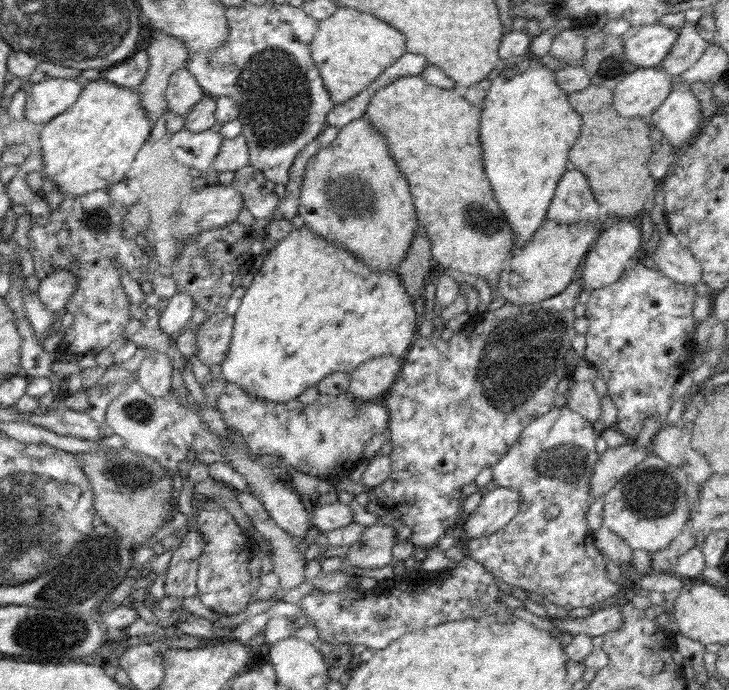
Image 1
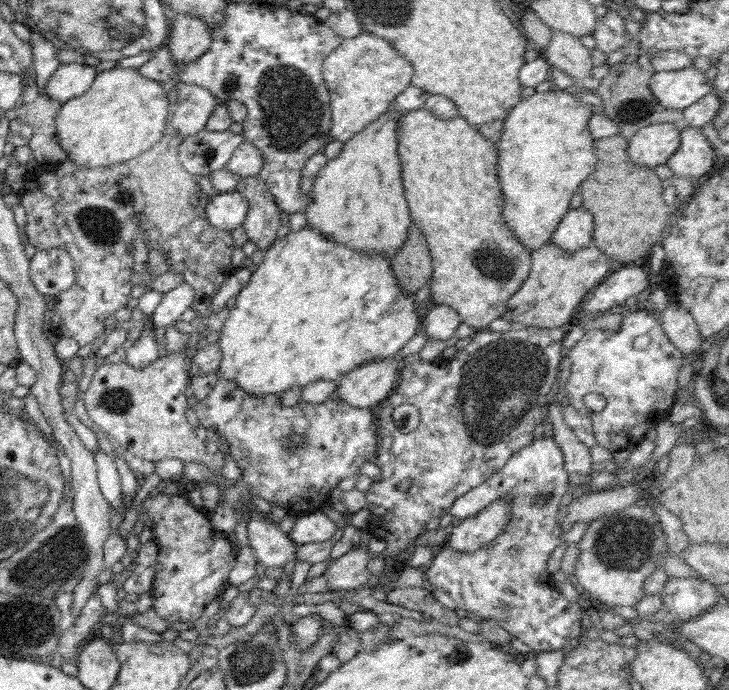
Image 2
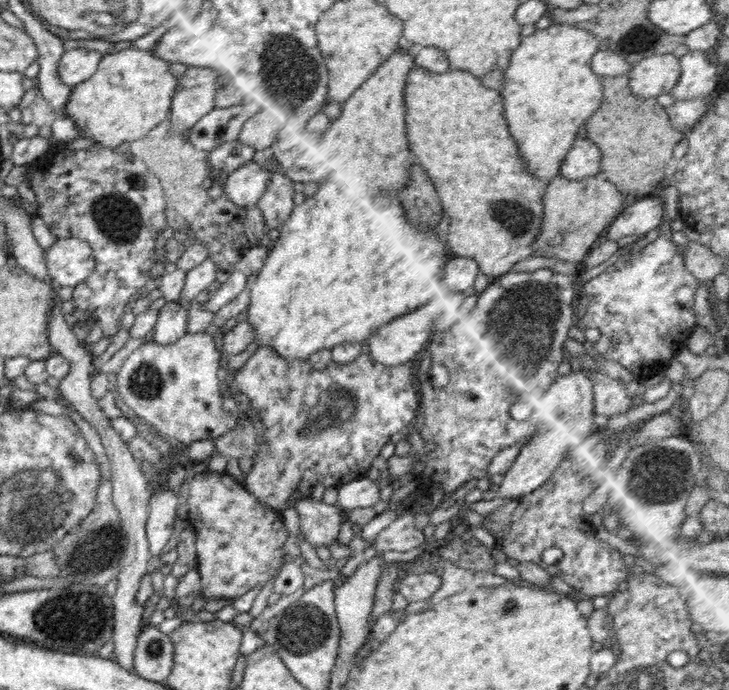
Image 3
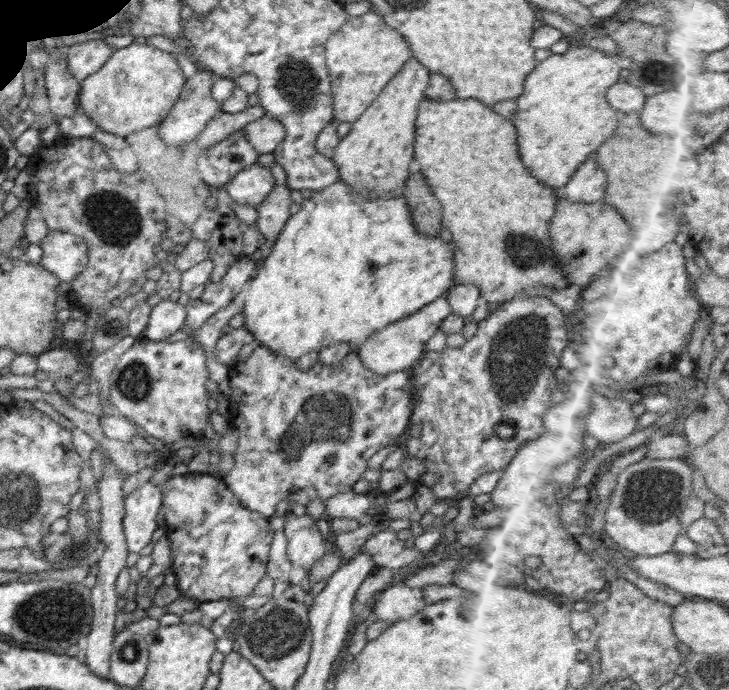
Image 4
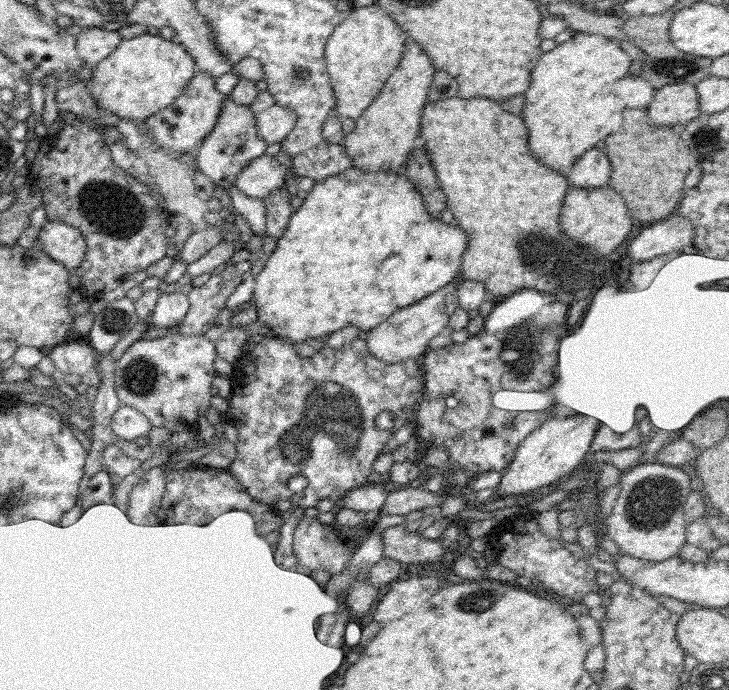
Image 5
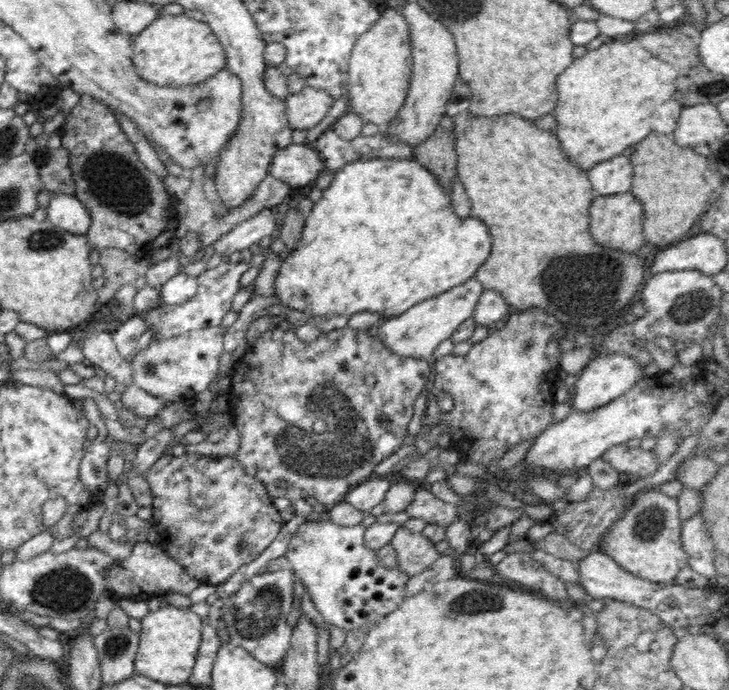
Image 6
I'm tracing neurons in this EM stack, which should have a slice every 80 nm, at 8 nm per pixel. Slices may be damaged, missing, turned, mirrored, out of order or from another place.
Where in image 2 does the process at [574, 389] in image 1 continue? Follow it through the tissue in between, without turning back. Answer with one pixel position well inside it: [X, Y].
[577, 456]

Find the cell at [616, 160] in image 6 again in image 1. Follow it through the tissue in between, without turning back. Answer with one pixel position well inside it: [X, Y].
[574, 202]

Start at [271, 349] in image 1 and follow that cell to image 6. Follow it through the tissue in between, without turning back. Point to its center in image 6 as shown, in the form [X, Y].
[384, 236]

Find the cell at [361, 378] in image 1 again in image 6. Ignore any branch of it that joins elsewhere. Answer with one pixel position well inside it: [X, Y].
[417, 333]

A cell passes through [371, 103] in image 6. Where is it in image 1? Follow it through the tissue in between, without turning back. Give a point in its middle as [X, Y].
[352, 49]

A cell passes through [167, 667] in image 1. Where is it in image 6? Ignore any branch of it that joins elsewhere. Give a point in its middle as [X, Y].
[170, 640]

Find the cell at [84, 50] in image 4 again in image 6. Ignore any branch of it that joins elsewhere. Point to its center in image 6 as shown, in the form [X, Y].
[133, 18]

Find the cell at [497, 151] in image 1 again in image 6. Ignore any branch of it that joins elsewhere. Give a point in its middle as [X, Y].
[605, 99]

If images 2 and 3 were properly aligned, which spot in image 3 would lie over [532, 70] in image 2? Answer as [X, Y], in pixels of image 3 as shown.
[524, 12]

